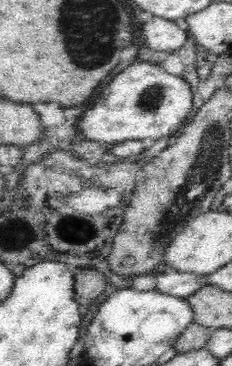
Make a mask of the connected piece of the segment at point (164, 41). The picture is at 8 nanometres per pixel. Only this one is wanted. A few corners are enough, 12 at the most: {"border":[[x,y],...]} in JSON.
{"border":[[149,16],[141,35],[153,50],[177,50],[189,32]]}

